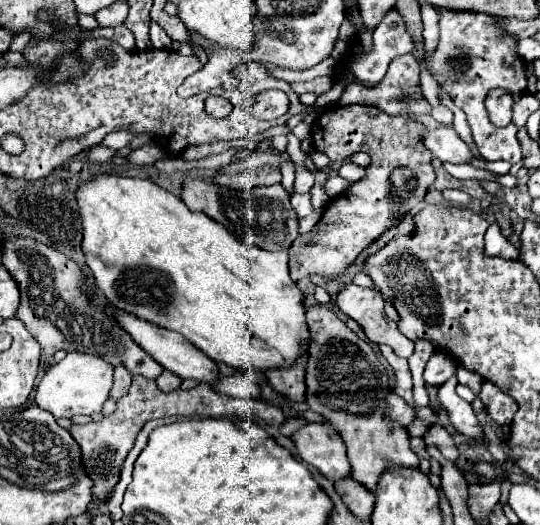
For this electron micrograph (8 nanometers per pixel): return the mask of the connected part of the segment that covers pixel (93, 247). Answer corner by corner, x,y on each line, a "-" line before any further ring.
121,175
95,177
79,187
77,203
83,219
81,247
87,265
95,285
111,301
107,301
105,309
111,309
111,315
115,315
121,327
133,335
133,341
153,355
153,359
167,371
181,379
211,385
219,379
215,361
233,369
267,371
291,367
301,355
307,355
311,343
311,333
305,321
307,307
303,291
289,277
287,251
271,253
233,239
233,235
229,235
229,231
217,221
209,219
205,213
191,211
179,197
149,179

